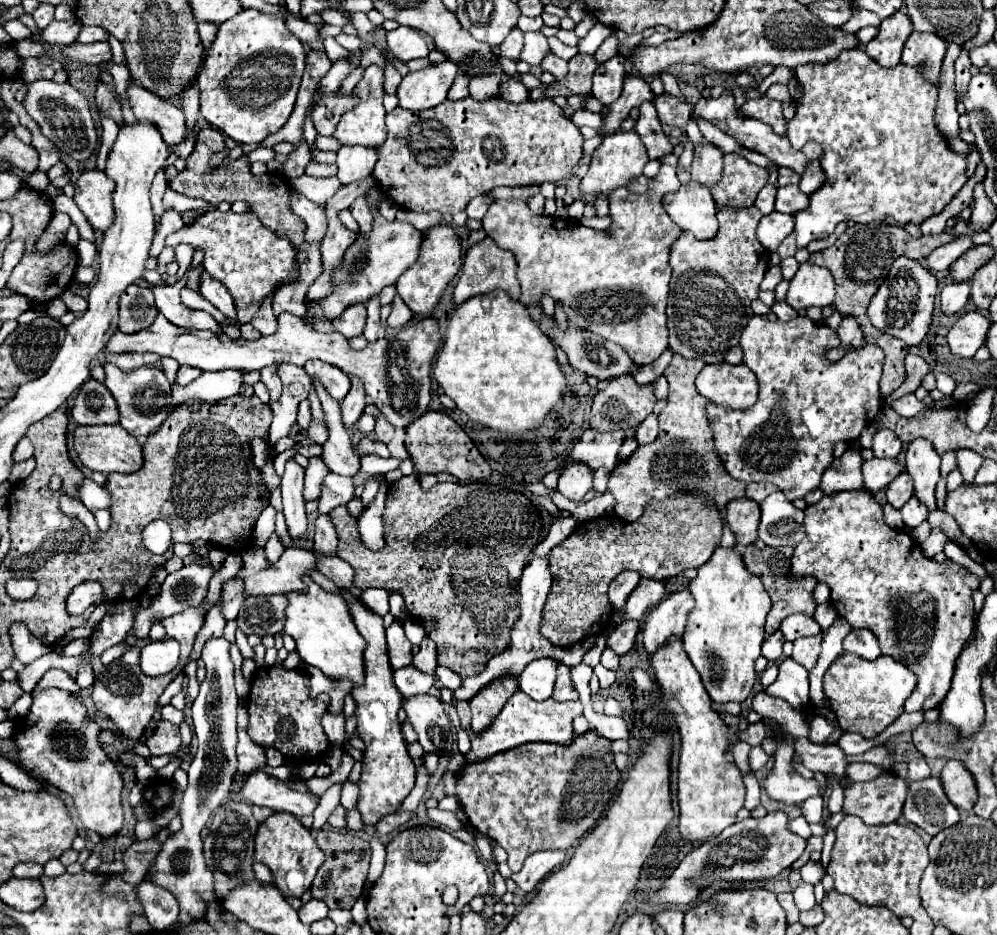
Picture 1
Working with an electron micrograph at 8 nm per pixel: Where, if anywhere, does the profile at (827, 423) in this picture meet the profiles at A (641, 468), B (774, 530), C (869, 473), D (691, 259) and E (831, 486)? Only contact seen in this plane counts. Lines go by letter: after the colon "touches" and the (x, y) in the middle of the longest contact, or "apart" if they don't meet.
A: touches (717, 451)
B: touches (785, 495)
C: apart
D: touches (744, 328)
E: touches (823, 472)

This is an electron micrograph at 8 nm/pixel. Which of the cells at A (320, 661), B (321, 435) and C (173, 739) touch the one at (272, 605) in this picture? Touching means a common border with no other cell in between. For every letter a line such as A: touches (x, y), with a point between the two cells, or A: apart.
A: touches (284, 611)
B: apart
C: apart

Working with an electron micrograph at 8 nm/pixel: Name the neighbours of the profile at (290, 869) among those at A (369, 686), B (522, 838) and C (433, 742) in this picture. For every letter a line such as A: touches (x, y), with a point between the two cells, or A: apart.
A: apart
B: apart
C: apart

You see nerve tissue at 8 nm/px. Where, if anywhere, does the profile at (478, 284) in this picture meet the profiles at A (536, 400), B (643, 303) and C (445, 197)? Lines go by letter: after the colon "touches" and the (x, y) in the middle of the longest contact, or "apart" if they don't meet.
A: touches (487, 293)
B: touches (514, 259)
C: apart

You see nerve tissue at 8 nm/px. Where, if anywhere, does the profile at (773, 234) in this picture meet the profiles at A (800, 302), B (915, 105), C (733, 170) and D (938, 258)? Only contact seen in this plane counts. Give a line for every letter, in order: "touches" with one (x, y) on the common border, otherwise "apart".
A: apart
B: touches (794, 222)
C: apart
D: apart

